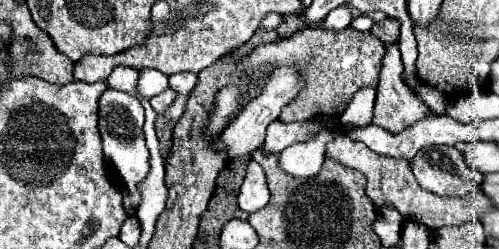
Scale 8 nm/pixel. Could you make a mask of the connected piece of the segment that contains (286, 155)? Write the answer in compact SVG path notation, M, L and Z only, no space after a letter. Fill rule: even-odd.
M325 131L319 137L305 141L305 143L293 143L289 147L285 147L279 153L279 167L283 167L283 171L287 171L293 177L313 177L319 173L319 167L323 163L323 151L325 145L329 141L331 133Z

